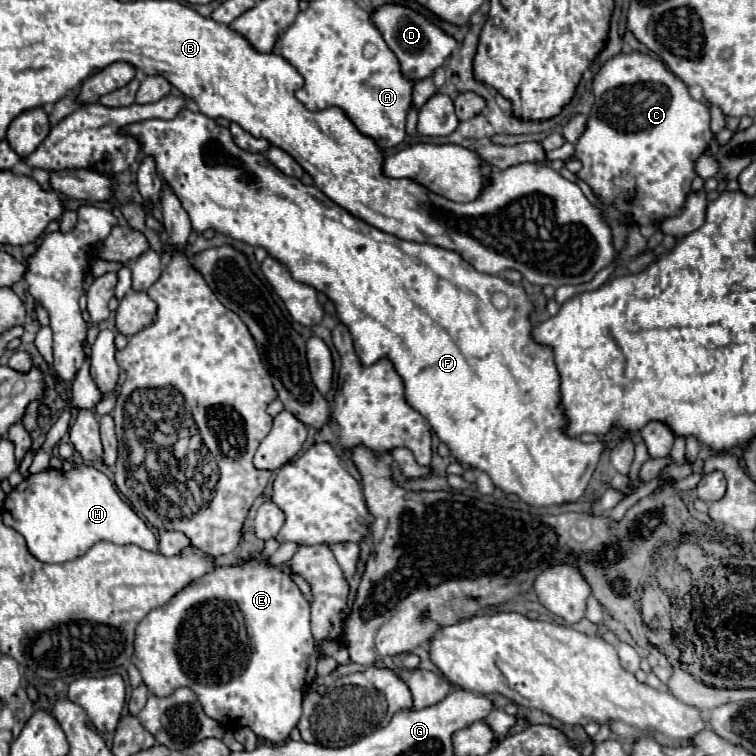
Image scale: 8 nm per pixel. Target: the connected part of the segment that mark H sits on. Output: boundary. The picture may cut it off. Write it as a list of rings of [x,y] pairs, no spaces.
[[[71,463],[69,471],[61,469],[45,469],[37,475],[29,475],[25,481],[21,481],[11,493],[9,499],[5,499],[3,505],[3,523],[13,527],[17,533],[25,537],[29,553],[43,561],[43,563],[65,563],[71,557],[79,557],[87,553],[87,549],[99,541],[111,541],[117,545],[139,545],[147,551],[157,551],[157,537],[147,527],[147,523],[119,497],[117,487],[111,483],[111,479],[89,465]]]

